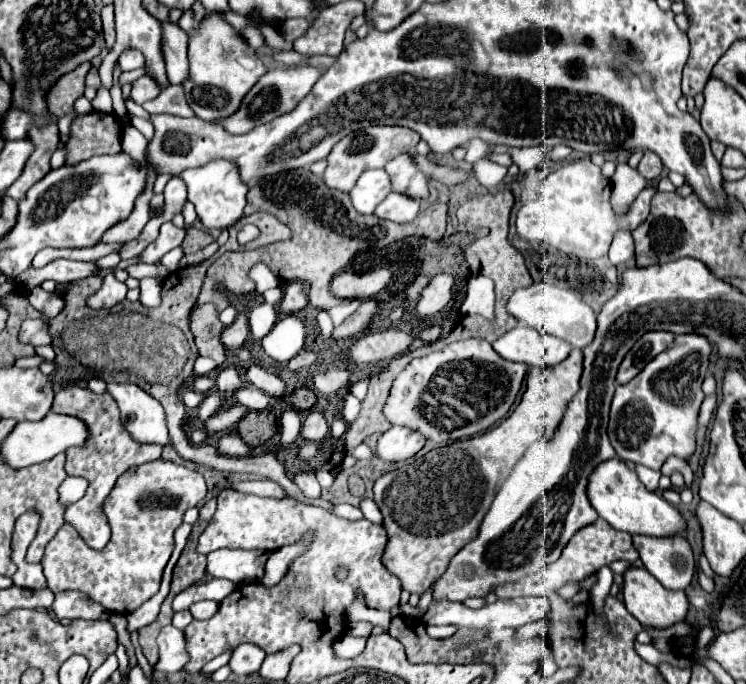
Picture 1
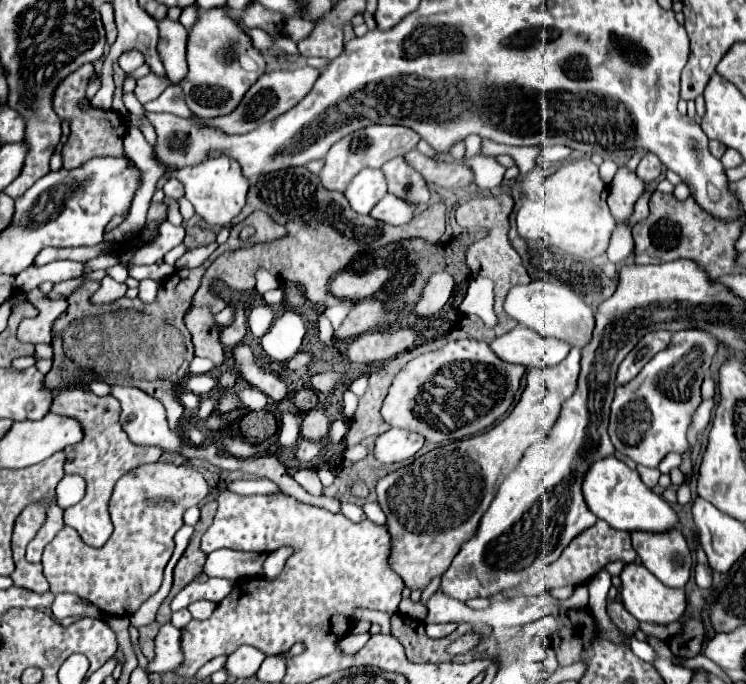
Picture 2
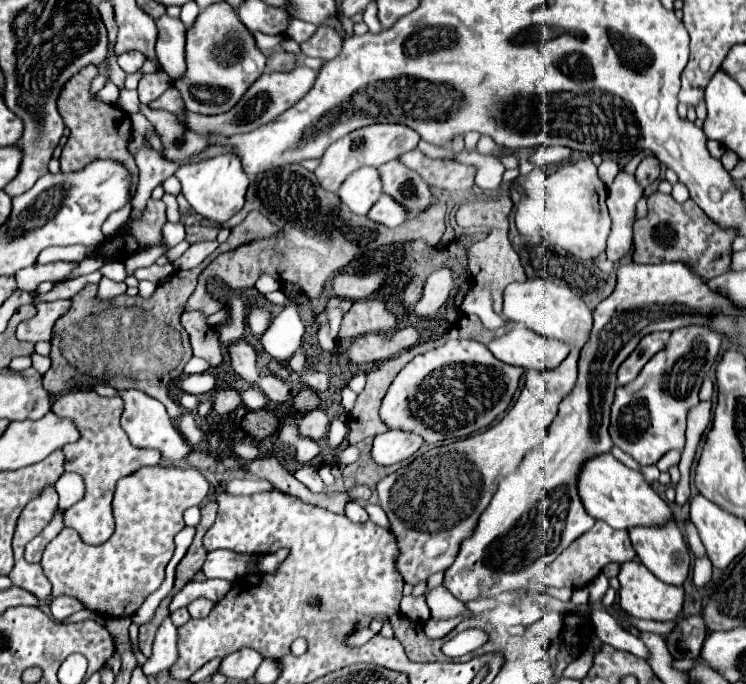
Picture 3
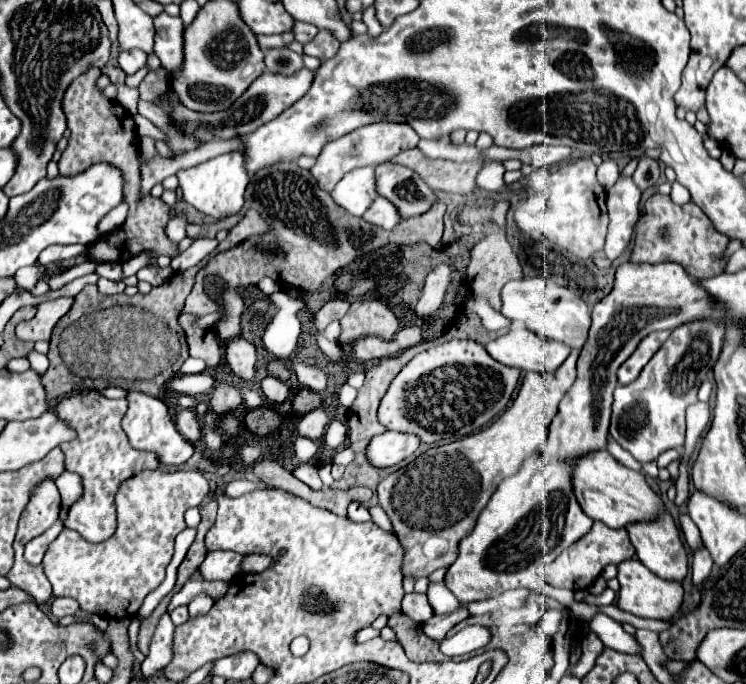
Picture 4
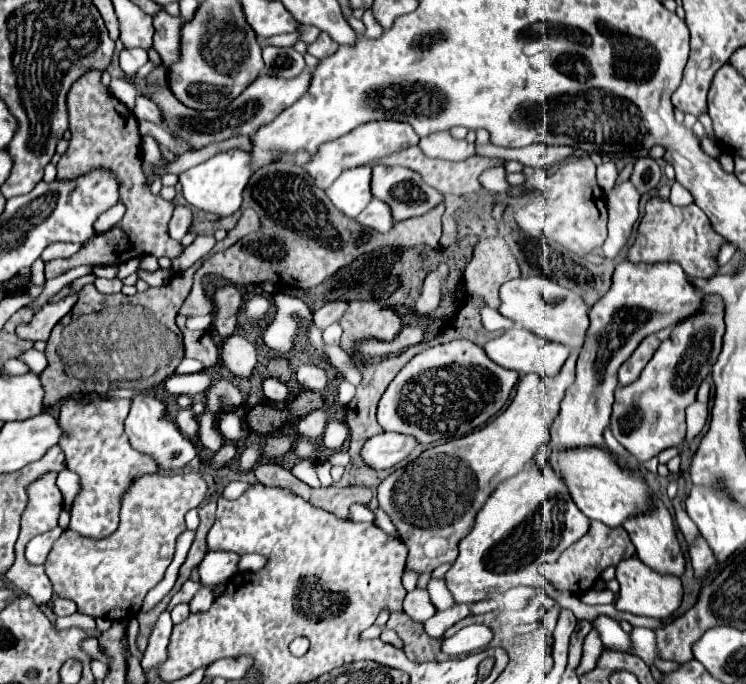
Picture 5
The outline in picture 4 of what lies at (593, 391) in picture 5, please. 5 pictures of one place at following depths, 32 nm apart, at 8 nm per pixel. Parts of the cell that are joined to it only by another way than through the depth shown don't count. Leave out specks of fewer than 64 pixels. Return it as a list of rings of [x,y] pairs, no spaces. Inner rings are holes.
[[[624,262],[616,268],[610,294],[592,308],[590,316],[592,326],[578,358],[578,378],[562,398],[560,412],[550,426],[548,442],[540,448],[546,458],[542,460],[538,452],[522,464],[520,472],[498,484],[486,508],[480,512],[474,530],[460,542],[456,562],[446,572],[444,582],[460,604],[494,598],[520,586],[540,592],[536,570],[546,562],[554,562],[562,550],[592,528],[592,520],[580,510],[572,494],[566,460],[606,448],[612,392],[618,384],[616,370],[650,332],[672,330],[702,318],[726,320],[726,308],[724,304],[714,304],[698,280],[688,276],[676,262]]]

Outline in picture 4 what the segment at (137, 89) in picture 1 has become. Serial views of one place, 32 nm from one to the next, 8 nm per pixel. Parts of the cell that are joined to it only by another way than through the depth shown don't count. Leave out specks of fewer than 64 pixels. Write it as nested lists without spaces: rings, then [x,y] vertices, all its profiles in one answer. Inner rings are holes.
[[[162,66],[154,72],[148,72],[138,90],[142,100],[156,100],[162,92],[168,90],[168,72],[164,72]]]

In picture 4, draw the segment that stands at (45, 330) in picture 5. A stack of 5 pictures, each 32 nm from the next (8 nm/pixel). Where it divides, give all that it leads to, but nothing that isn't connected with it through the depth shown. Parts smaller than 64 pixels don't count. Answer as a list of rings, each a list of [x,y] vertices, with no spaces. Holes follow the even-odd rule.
[[[58,298],[52,302],[42,302],[38,306],[38,312],[32,320],[22,322],[16,326],[16,336],[20,340],[50,340],[50,332],[56,326],[56,322],[62,318],[71,308],[74,298]]]

